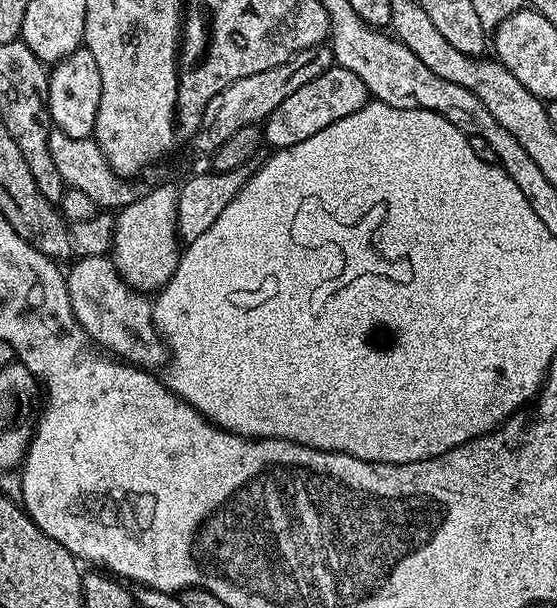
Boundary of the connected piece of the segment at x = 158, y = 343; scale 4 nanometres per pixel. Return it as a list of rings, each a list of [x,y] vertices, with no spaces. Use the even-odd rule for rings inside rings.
[[[111,256],[81,257],[73,260],[72,263],[72,270],[69,268],[66,273],[68,294],[71,297],[74,315],[78,319],[78,323],[82,323],[86,335],[91,337],[97,346],[103,347],[109,354],[115,355],[125,362],[139,365],[141,369],[149,371],[163,370],[170,360],[170,354],[168,346],[165,345],[164,339],[154,323],[153,302],[139,289],[128,288]]]

